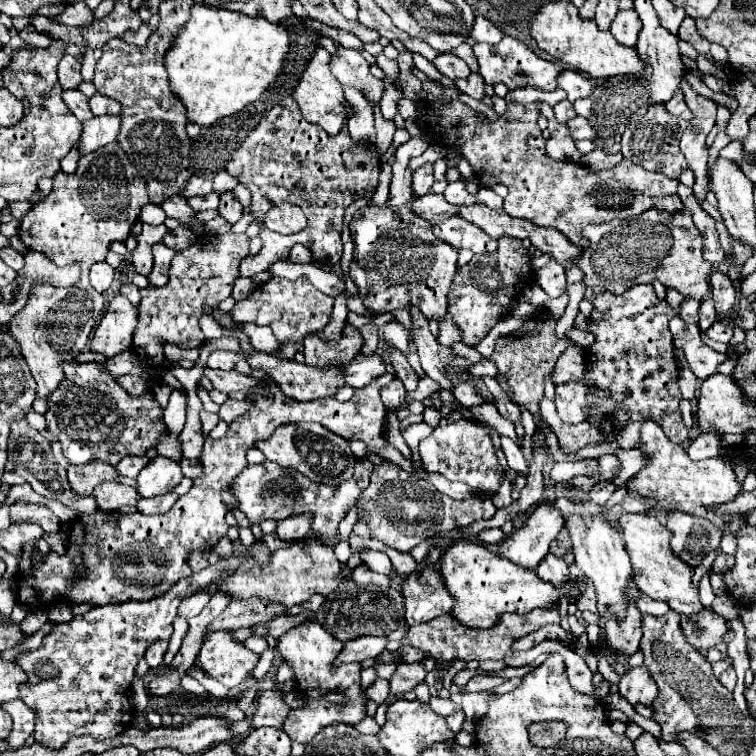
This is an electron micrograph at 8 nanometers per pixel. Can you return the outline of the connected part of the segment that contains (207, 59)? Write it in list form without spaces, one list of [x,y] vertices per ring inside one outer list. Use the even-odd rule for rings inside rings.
[[[195,3],[191,19],[173,39],[163,63],[169,73],[169,87],[183,103],[187,119],[199,127],[211,127],[259,99],[281,71],[287,51],[289,37],[283,25]]]

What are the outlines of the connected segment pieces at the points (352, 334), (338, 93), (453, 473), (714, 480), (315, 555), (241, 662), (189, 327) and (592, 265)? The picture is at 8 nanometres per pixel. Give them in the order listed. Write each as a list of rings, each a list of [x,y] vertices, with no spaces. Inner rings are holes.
[[[345,323],[341,329],[341,337],[337,341],[327,341],[319,337],[319,333],[307,333],[303,339],[305,363],[315,367],[329,365],[347,365],[363,347],[363,337],[357,327]]]
[[[317,47],[313,59],[307,63],[303,75],[299,77],[297,87],[293,89],[293,99],[299,103],[299,109],[301,109],[301,115],[305,117],[305,121],[319,125],[329,135],[337,135],[341,131],[341,127],[345,125],[345,109],[341,105],[343,89],[341,89],[341,83],[333,77],[333,73],[329,69],[329,61],[331,61],[329,51]]]
[[[451,411],[441,419],[437,429],[419,443],[419,455],[427,471],[443,473],[449,481],[463,481],[475,491],[497,491],[501,479],[501,465],[495,455],[495,445],[487,429],[469,421],[459,411]]]
[[[645,421],[641,427],[641,441],[635,447],[641,455],[645,455],[647,463],[629,479],[629,495],[637,493],[643,497],[659,499],[657,507],[663,509],[679,509],[691,515],[705,515],[701,505],[727,503],[741,493],[741,487],[735,481],[735,473],[731,463],[721,457],[713,457],[707,461],[689,459],[687,451],[681,445],[673,445],[663,429],[655,421]]]
[[[313,537],[303,539],[303,543],[305,549],[299,547],[299,543],[291,543],[291,547],[281,547],[273,551],[267,563],[257,563],[255,559],[249,559],[237,569],[227,571],[219,583],[219,591],[231,595],[237,601],[259,597],[267,603],[283,605],[285,609],[307,601],[313,593],[321,593],[327,597],[339,585],[335,581],[335,575],[341,571],[343,565],[335,559],[331,543],[315,541]]]
[[[231,631],[211,633],[197,657],[197,665],[229,689],[243,683],[257,663],[259,655],[237,641]]]
[[[205,233],[191,247],[179,251],[173,257],[173,267],[169,271],[167,285],[157,289],[141,289],[139,323],[133,333],[135,353],[139,353],[139,357],[145,361],[153,361],[153,357],[163,355],[165,343],[173,343],[181,349],[201,347],[205,341],[199,329],[203,305],[217,307],[219,301],[231,295],[233,283],[239,277],[239,261],[245,255],[249,255],[249,237],[245,233]]]
[[[649,209],[635,219],[613,219],[605,225],[585,229],[585,237],[589,239],[589,247],[583,249],[577,265],[585,275],[583,283],[595,293],[611,291],[613,295],[621,295],[623,289],[631,289],[639,283],[653,283],[655,279],[667,289],[675,289],[697,301],[705,299],[709,293],[713,265],[703,259],[703,237],[693,225],[691,213],[685,209],[681,215]]]

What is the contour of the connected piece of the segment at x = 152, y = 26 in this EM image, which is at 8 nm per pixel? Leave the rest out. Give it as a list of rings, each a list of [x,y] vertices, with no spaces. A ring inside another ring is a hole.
[[[153,15],[149,21],[141,23],[141,27],[137,31],[127,31],[123,33],[123,41],[127,41],[129,45],[137,45],[137,47],[143,47],[147,43],[147,39],[151,37],[151,33],[157,29],[157,23],[159,23],[159,15]]]

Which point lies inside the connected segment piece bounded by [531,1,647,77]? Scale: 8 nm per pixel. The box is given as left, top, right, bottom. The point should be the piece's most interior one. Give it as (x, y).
(558, 29)

